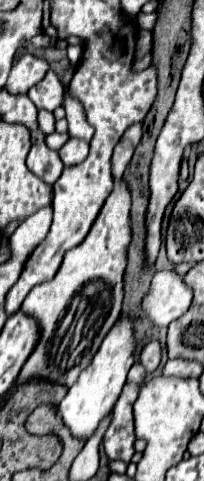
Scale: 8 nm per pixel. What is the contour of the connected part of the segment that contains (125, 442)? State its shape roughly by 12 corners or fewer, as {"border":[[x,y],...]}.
{"border":[[126,384],[104,434],[110,460],[134,456],[132,404],[138,384]]}

